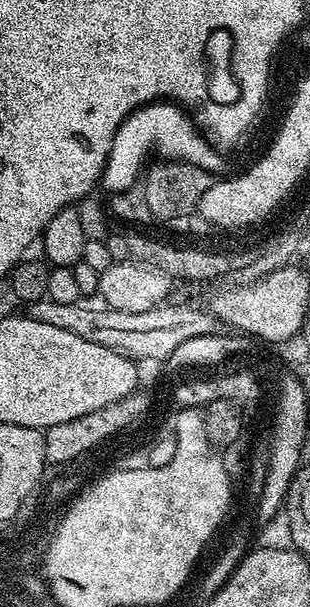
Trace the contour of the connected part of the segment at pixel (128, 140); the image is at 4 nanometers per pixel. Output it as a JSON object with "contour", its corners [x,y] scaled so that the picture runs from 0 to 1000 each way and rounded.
{"contour":[[[490,168],[426,185],[377,213],[355,242],[352,262],[342,264],[342,275],[332,278],[329,311],[371,320],[426,308],[445,300],[471,273],[468,265],[487,252],[500,252],[497,257],[523,264],[597,265],[684,288],[723,287],[713,283],[732,275],[723,260],[729,257],[642,217],[600,181],[561,168]]]}

